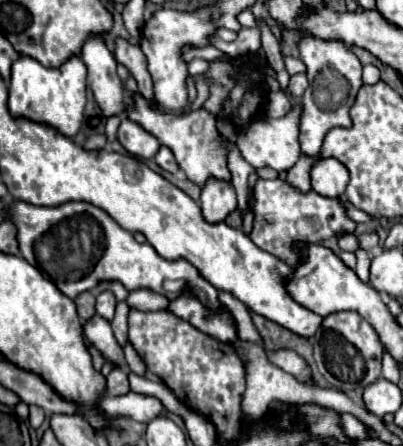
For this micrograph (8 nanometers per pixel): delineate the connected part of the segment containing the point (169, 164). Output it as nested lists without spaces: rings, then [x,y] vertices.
[[[160,146],[158,154],[154,156],[154,162],[156,162],[162,170],[166,170],[166,172],[172,172],[172,174],[178,172],[176,158],[174,158],[174,154],[172,154],[172,150],[170,150],[168,146]]]

